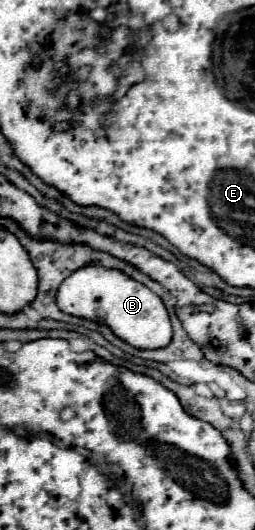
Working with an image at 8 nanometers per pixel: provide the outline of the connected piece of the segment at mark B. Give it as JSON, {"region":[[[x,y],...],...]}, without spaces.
{"region":[[[89,263],[73,271],[59,285],[57,305],[61,311],[69,315],[107,323],[119,339],[127,341],[129,345],[137,349],[161,349],[169,345],[171,335],[173,335],[169,313],[161,297],[119,269],[109,269],[103,265]]]}

